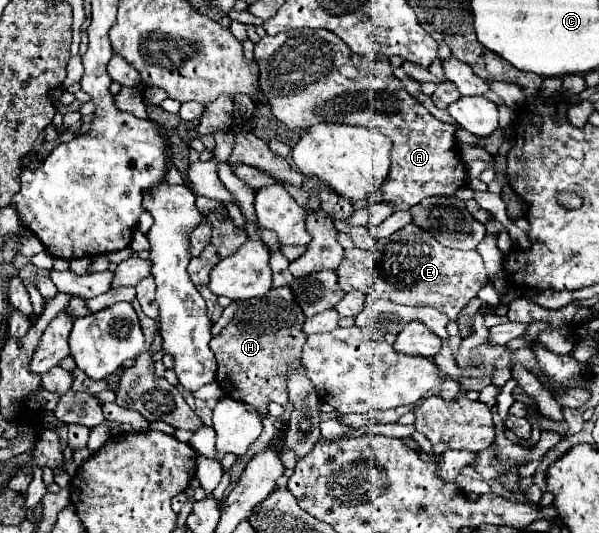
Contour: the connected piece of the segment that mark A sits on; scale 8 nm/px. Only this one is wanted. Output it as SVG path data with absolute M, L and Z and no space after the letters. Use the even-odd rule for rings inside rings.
M287 30L275 36L263 36L255 44L255 58L261 68L261 92L269 100L269 106L279 122L287 128L311 128L319 122L337 122L337 124L353 124L375 128L381 134L387 134L393 142L391 148L391 172L389 180L383 188L383 200L391 202L395 210L409 210L413 204L419 204L427 196L449 196L457 188L467 184L467 170L461 160L453 156L457 148L455 128L447 122L431 116L393 76L393 68L389 60L381 60L375 56L357 56L349 50L349 46L329 30ZM343 64L353 64L357 68L355 78L345 78L339 68Z

